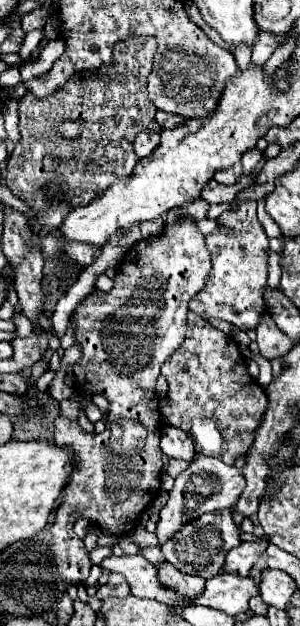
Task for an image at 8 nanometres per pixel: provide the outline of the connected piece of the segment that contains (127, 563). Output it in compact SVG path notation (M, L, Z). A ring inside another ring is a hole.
M139 553L137 555L119 555L119 557L111 555L111 557L103 559L99 567L105 571L121 573L129 583L131 593L137 597L155 599L165 605L175 605L177 601L183 601L183 595L175 593L173 589L163 587L155 579L155 567L151 567L151 563Z

